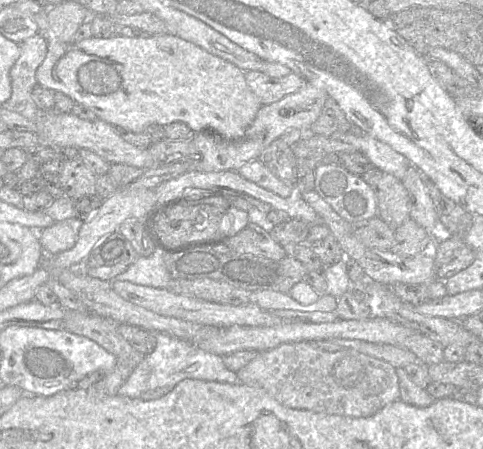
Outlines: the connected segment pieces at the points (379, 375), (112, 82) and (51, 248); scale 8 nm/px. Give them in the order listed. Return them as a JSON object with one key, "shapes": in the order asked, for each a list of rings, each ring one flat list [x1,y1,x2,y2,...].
{"shapes":[[[311,342,282,344,259,352,237,373,238,382,266,391,281,405,328,415,370,417,400,399,396,369,354,350,329,352]],[[42,8,33,16,33,20,37,23,39,32,47,41,47,55,44,61,36,70,36,81,38,85,51,91,59,91,69,96,75,104,80,104,89,108,98,119,105,121,115,128,127,129,134,133,142,133,143,130,150,125,167,126,174,122,185,123,193,133,195,132,213,132,227,140,237,140,244,136,248,127,254,121,262,104,258,97,248,86,245,79,245,71,240,70,234,64,227,62,215,55,212,55,201,47,183,40,182,38,172,34,152,35,144,38,130,38,125,36,117,36,109,39,101,39,90,37,81,41,73,41,69,43,60,42,56,39,47,39,47,30,49,26,46,10]],[[75,217,55,222,50,227,38,231,38,236,44,253,56,255,72,249,78,238,81,222]]]}

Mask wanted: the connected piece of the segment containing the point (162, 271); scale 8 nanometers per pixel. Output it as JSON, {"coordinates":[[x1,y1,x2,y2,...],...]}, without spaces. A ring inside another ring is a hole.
{"coordinates":[[156,249,151,256,138,257,125,272,110,282,128,281,143,286,169,289,173,280,165,264,165,253]]}

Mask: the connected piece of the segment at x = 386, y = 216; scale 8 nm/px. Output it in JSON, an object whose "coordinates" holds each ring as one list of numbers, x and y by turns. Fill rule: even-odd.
{"coordinates":[[376,167,361,177,373,189,383,221,395,229,410,217,409,195,399,179]]}

